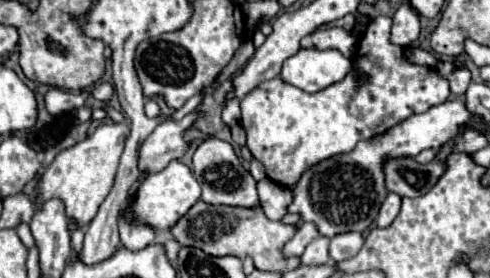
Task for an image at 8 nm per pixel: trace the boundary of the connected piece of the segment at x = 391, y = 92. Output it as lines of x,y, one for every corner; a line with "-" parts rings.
391,17
369,21
359,41
367,43
367,51
361,45
357,57
353,57
361,75
349,73
341,83
317,93
303,93
275,77
241,99
241,125
247,133
247,147
265,165
271,181
293,187
313,165
333,155
349,153
359,141
381,135
413,113
425,113
433,105
447,101
451,95
449,83
433,67
411,65
403,57
403,49
389,43
389,31

